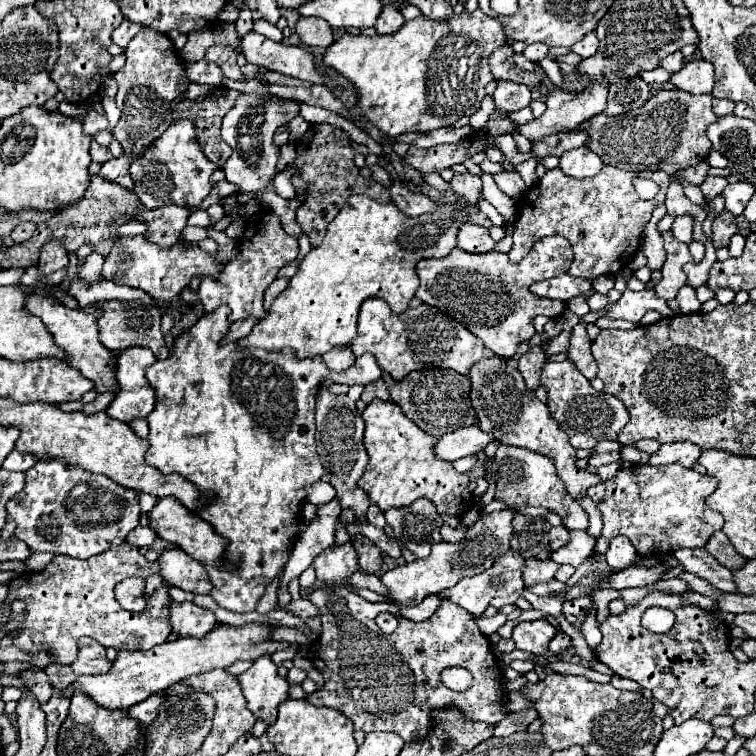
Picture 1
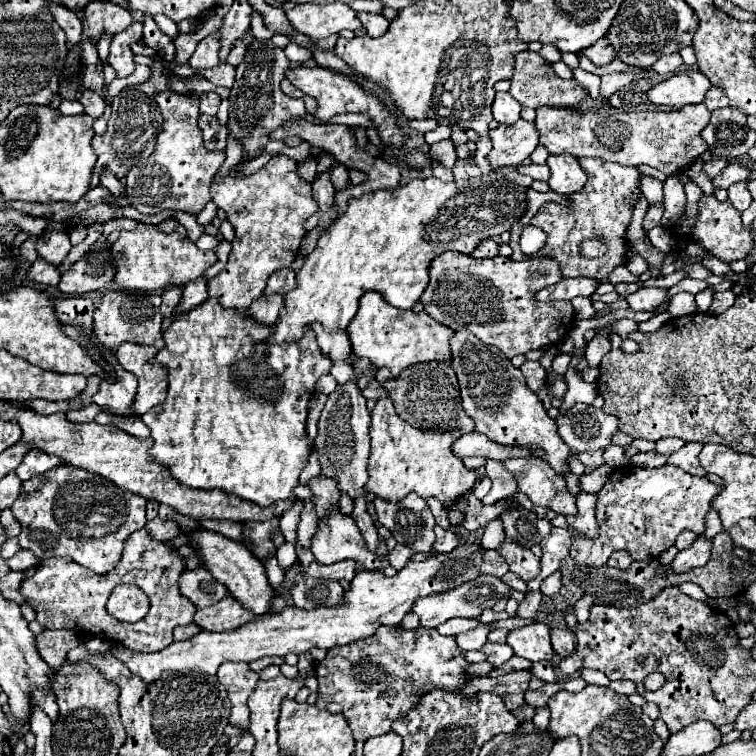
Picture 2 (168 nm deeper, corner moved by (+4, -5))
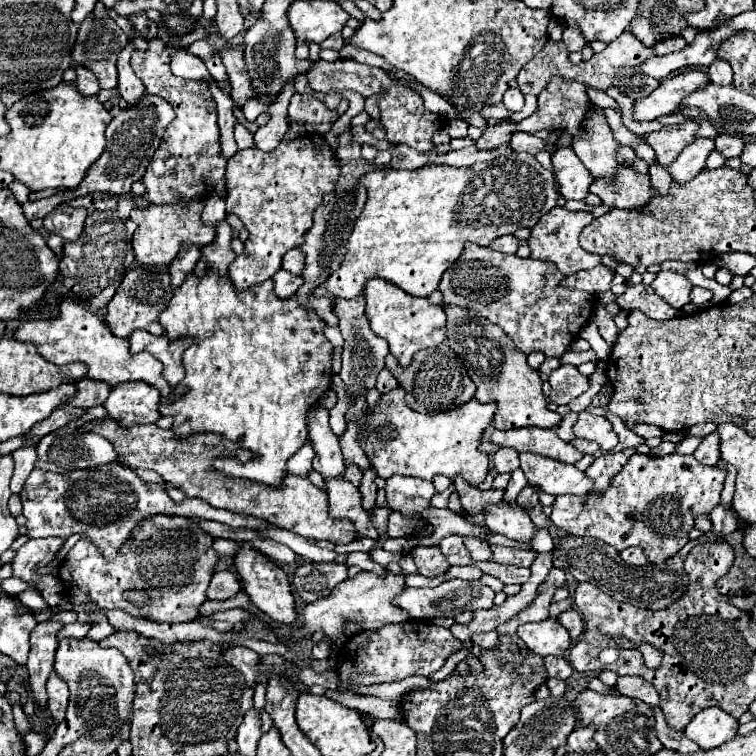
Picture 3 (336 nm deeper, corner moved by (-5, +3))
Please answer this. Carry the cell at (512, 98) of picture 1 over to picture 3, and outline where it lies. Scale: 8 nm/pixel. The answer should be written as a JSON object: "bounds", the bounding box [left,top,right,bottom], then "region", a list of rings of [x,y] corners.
{"bounds":[503,89,523,111],"region":[[[507,89],[505,91],[505,97],[503,97],[503,103],[509,111],[521,111],[523,107],[523,93],[519,89]]]}

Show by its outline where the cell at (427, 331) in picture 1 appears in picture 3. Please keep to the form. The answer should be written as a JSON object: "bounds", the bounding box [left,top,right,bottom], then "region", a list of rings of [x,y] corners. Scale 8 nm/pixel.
{"bounds":[365,279,445,367],"region":[[[371,279],[365,285],[367,299],[367,319],[371,329],[389,343],[391,353],[399,359],[403,367],[411,363],[411,357],[419,349],[437,347],[445,339],[445,313],[441,305],[431,305],[425,297],[415,297],[401,291],[397,285],[385,279]]]}

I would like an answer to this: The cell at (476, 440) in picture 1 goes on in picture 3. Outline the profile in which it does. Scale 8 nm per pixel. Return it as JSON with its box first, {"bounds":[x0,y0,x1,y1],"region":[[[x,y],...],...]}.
{"bounds":[483,427,583,463],"region":[[[489,427],[483,433],[483,439],[497,443],[501,447],[513,447],[517,451],[531,451],[543,457],[551,457],[563,463],[577,463],[583,453],[575,449],[571,443],[565,443],[557,437],[555,429],[539,429],[539,427],[523,427],[523,429],[509,429],[499,431]]]}

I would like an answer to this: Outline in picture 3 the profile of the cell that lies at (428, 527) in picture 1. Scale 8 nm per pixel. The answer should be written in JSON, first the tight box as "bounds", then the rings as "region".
{"bounds":[387,475,435,517],"region":[[[393,475],[387,479],[387,505],[389,509],[401,511],[405,517],[415,517],[429,509],[429,501],[435,493],[435,487],[427,479]]]}

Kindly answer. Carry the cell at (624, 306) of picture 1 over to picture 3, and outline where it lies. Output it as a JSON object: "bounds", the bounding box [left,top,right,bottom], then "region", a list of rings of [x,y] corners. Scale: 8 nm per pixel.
{"bounds":[651,271,693,309],"region":[[[661,271],[657,279],[651,283],[655,293],[663,297],[673,309],[681,309],[683,305],[689,303],[689,295],[693,285],[687,281],[685,275],[679,275],[675,271]]]}

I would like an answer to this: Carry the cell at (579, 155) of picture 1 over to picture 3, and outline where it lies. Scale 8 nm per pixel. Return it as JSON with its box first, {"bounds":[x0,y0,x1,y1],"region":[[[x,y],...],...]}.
{"bounds":[551,147,593,201],"region":[[[561,147],[551,157],[555,179],[559,181],[561,195],[569,201],[583,201],[589,195],[589,187],[593,183],[593,177],[589,169],[579,161],[575,151],[571,147]]]}

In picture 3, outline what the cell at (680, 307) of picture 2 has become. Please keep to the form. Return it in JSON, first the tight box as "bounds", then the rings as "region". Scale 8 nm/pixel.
{"bounds":[691,287,713,305],"region":[[[693,287],[691,291],[691,303],[693,305],[703,305],[707,301],[713,299],[713,293],[709,289],[703,289],[703,287]]]}

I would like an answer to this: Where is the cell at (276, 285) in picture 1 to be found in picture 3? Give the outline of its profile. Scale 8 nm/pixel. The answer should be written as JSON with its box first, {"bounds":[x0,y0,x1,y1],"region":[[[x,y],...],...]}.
{"bounds":[283,247,305,275],"region":[[[297,247],[297,249],[291,249],[291,251],[285,255],[285,259],[283,259],[283,269],[291,271],[291,273],[295,273],[295,275],[301,275],[303,267],[305,267],[303,251],[301,251],[299,247]]]}

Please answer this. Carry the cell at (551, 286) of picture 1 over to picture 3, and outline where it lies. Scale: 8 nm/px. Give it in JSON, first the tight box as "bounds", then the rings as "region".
{"bounds":[561,265,613,293],"region":[[[599,265],[595,269],[587,269],[587,271],[579,271],[575,275],[569,275],[561,281],[563,287],[567,289],[583,289],[589,293],[603,293],[611,289],[611,279],[613,279],[613,271],[605,265]]]}

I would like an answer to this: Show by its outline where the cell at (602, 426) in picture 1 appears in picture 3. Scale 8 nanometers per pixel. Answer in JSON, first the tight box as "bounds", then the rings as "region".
{"bounds":[573,411,619,451],"region":[[[589,411],[579,413],[577,423],[573,425],[573,433],[583,439],[593,439],[599,443],[603,451],[611,451],[619,439],[611,427],[611,423],[603,415],[593,415]]]}

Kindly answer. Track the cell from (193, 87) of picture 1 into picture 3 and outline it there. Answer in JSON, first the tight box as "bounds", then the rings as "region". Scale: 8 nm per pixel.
{"bounds":[234,121,254,150],"region":[[[237,121],[234,129],[234,137],[239,150],[254,147],[253,133],[251,133],[242,123]]]}

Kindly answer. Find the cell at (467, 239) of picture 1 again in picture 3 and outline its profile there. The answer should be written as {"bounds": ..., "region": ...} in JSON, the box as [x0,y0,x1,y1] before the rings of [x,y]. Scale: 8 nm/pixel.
{"bounds":[489,235,519,253],"region":[[[505,235],[505,237],[495,239],[489,247],[491,247],[493,251],[501,251],[501,253],[517,253],[519,241],[515,239],[515,235]]]}

